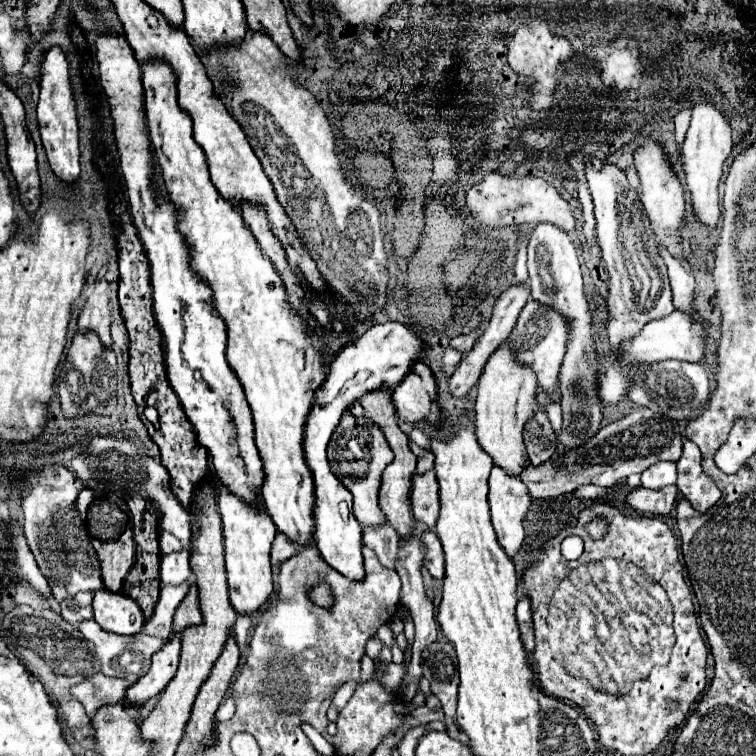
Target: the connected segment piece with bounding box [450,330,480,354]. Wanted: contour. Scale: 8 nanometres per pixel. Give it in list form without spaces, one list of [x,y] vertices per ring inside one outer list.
[[[474,330],[474,332],[470,332],[470,334],[466,334],[466,336],[458,336],[458,338],[454,338],[452,342],[450,342],[450,346],[452,348],[456,348],[458,352],[462,352],[462,354],[466,354],[466,352],[470,352],[472,350],[472,346],[476,344],[476,340],[478,340],[478,332]]]

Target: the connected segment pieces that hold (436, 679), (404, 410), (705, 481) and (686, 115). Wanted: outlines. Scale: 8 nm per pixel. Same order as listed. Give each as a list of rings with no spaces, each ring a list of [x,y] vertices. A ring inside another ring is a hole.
[[[432,642],[422,652],[422,674],[432,684],[432,692],[444,708],[444,724],[448,736],[468,744],[468,736],[456,724],[456,694],[458,694],[458,676],[456,676],[456,652],[450,642]]]
[[[414,362],[410,372],[392,388],[392,402],[396,406],[396,414],[404,422],[420,422],[430,420],[438,424],[440,412],[434,404],[436,384],[432,378],[432,370],[424,362]]]
[[[686,436],[682,438],[682,444],[684,444],[684,450],[678,460],[676,486],[678,486],[680,494],[692,504],[694,510],[706,512],[720,500],[722,494],[720,494],[718,486],[712,482],[712,478],[702,472],[698,446],[692,440],[688,440]]]
[[[692,106],[684,108],[684,110],[678,112],[676,118],[674,118],[674,122],[676,122],[676,142],[678,142],[678,144],[682,144],[682,140],[684,140],[684,134],[686,134],[686,130],[688,130],[688,122],[690,122],[690,114],[692,114]]]

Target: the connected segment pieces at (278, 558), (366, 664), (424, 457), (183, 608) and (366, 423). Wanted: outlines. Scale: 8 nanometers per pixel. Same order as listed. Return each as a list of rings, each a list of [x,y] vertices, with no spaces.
[[[278,532],[278,534],[276,534],[276,540],[274,540],[274,544],[272,544],[272,554],[270,554],[272,564],[280,564],[280,562],[288,560],[288,558],[294,556],[298,550],[300,550],[298,544],[288,542],[288,536],[284,536],[282,532]]]
[[[365,654],[361,660],[360,682],[367,682],[368,680],[372,680],[375,667],[375,663]]]
[[[410,444],[410,448],[412,448],[412,452],[416,454],[416,458],[418,458],[418,466],[416,466],[416,474],[424,474],[424,472],[428,472],[428,470],[432,470],[434,468],[434,454],[430,452],[430,450],[426,450],[426,448],[420,448],[418,444]]]
[[[192,582],[190,592],[180,602],[174,614],[174,632],[184,632],[186,628],[200,624],[200,620],[202,620],[202,612],[200,612],[200,602],[198,602],[198,588]]]
[[[352,414],[342,416],[328,444],[328,462],[338,480],[350,490],[354,498],[354,516],[362,526],[382,526],[386,522],[386,516],[378,506],[378,488],[382,484],[382,472],[392,458],[394,454],[376,424],[366,418],[354,418]]]

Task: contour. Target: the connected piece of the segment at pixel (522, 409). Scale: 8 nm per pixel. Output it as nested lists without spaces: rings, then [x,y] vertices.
[[[504,342],[486,362],[484,372],[478,380],[478,396],[476,396],[476,436],[480,446],[492,456],[494,464],[504,468],[508,474],[518,476],[522,468],[530,466],[526,446],[524,446],[524,426],[530,422],[534,414],[534,394],[536,394],[536,374],[530,366],[520,364],[516,360],[512,342]]]

